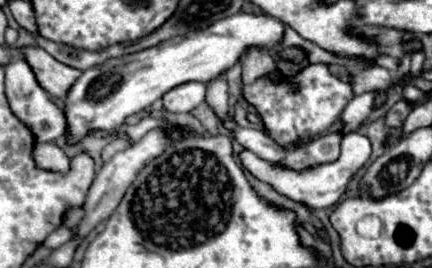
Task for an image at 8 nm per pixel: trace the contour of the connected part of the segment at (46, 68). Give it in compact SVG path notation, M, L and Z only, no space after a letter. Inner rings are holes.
M25 46L21 48L21 54L31 66L31 70L35 72L39 86L55 98L63 100L71 84L81 76L81 70L75 70L71 66L57 62L53 56L43 52L43 48L39 46Z

